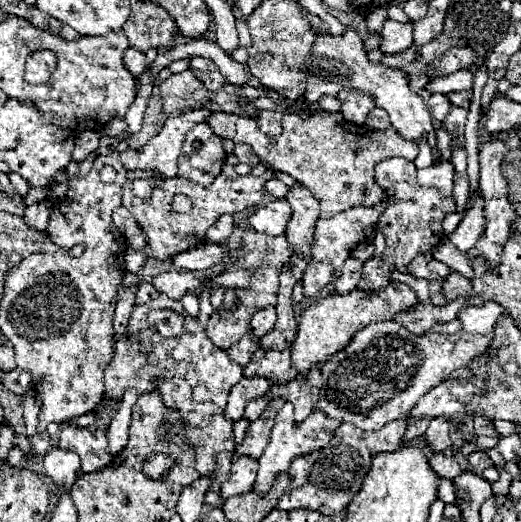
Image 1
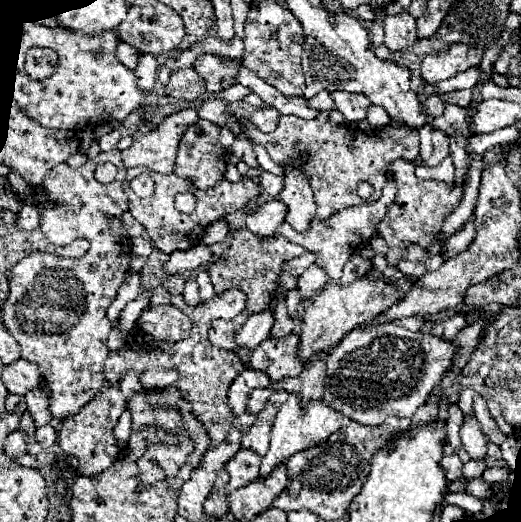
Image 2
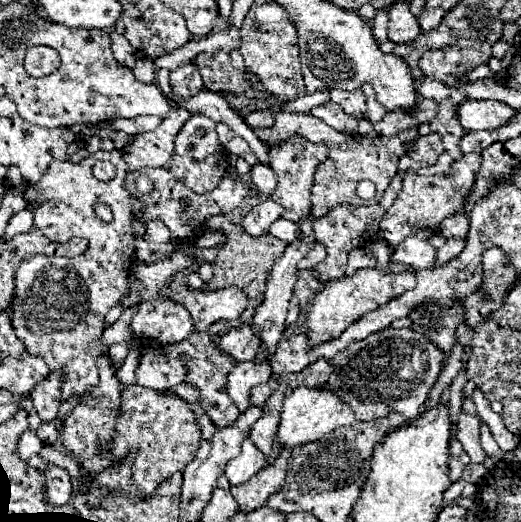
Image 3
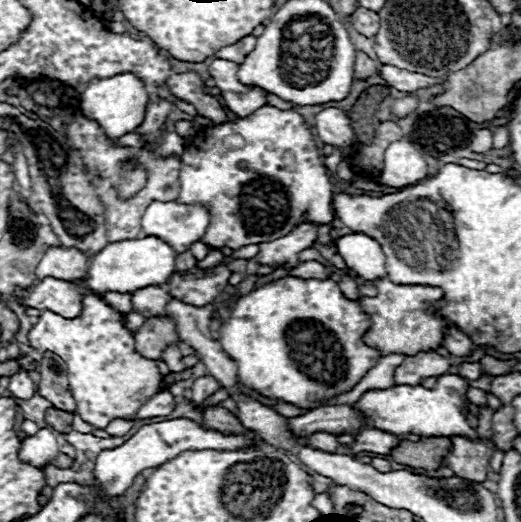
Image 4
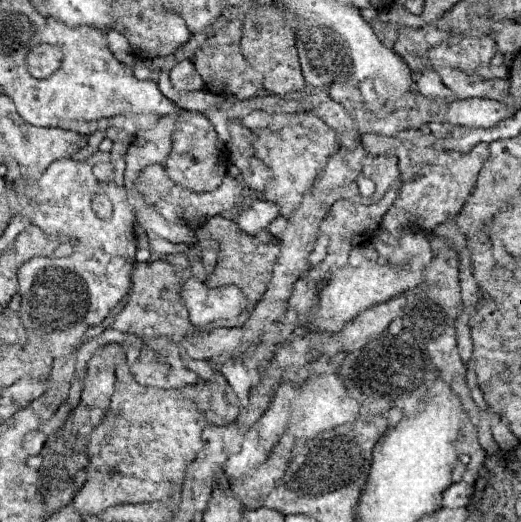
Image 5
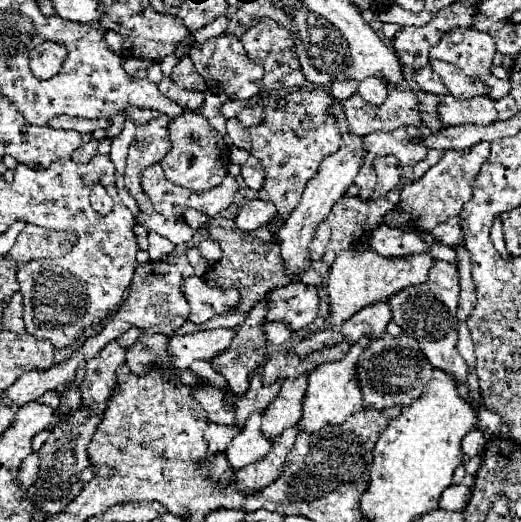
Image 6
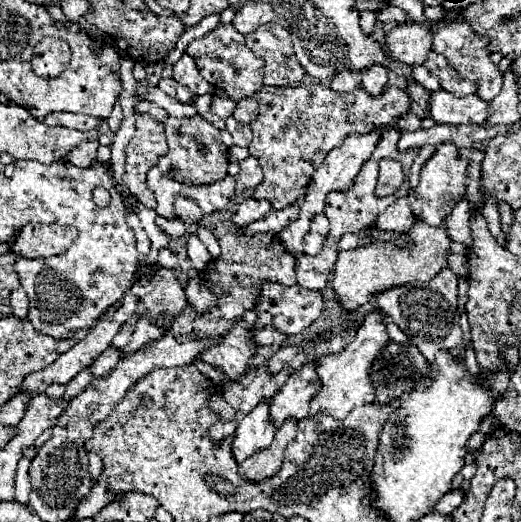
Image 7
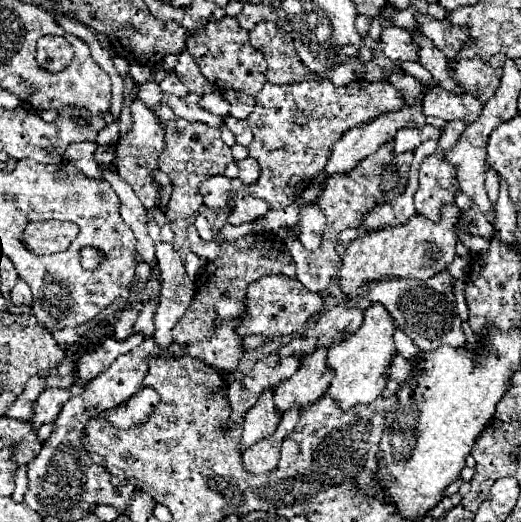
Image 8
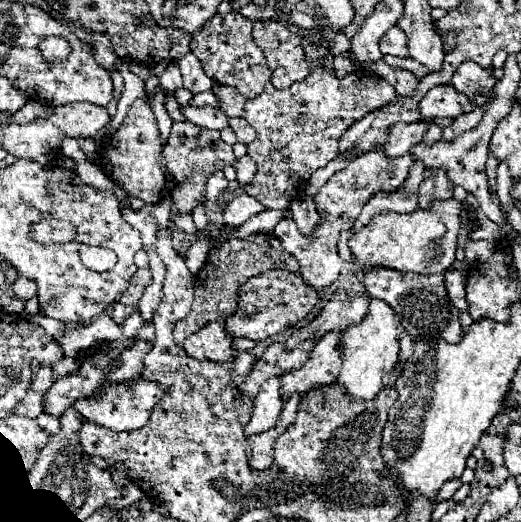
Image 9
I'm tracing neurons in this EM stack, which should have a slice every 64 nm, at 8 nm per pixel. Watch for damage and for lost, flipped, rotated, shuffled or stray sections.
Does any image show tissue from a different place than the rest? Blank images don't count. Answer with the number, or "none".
4

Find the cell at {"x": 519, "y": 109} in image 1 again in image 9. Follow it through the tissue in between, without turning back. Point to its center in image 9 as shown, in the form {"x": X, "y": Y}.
{"x": 442, "y": 101}

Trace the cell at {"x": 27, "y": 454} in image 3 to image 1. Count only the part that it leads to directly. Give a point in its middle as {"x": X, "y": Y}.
{"x": 5, "y": 443}

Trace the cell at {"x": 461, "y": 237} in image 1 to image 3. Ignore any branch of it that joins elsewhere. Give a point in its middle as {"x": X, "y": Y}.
{"x": 454, "y": 248}

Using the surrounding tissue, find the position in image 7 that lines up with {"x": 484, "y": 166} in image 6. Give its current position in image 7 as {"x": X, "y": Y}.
{"x": 484, "y": 166}

